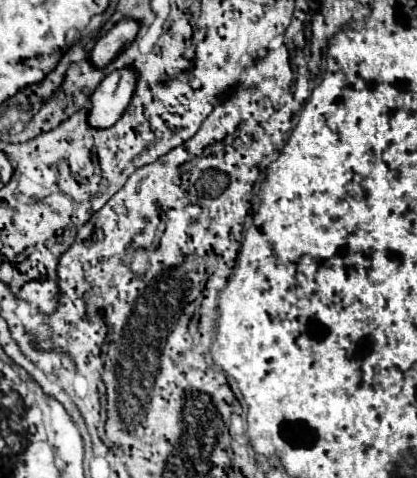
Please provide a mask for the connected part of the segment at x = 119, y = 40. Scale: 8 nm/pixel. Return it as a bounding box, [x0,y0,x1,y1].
[89,21,139,67]

